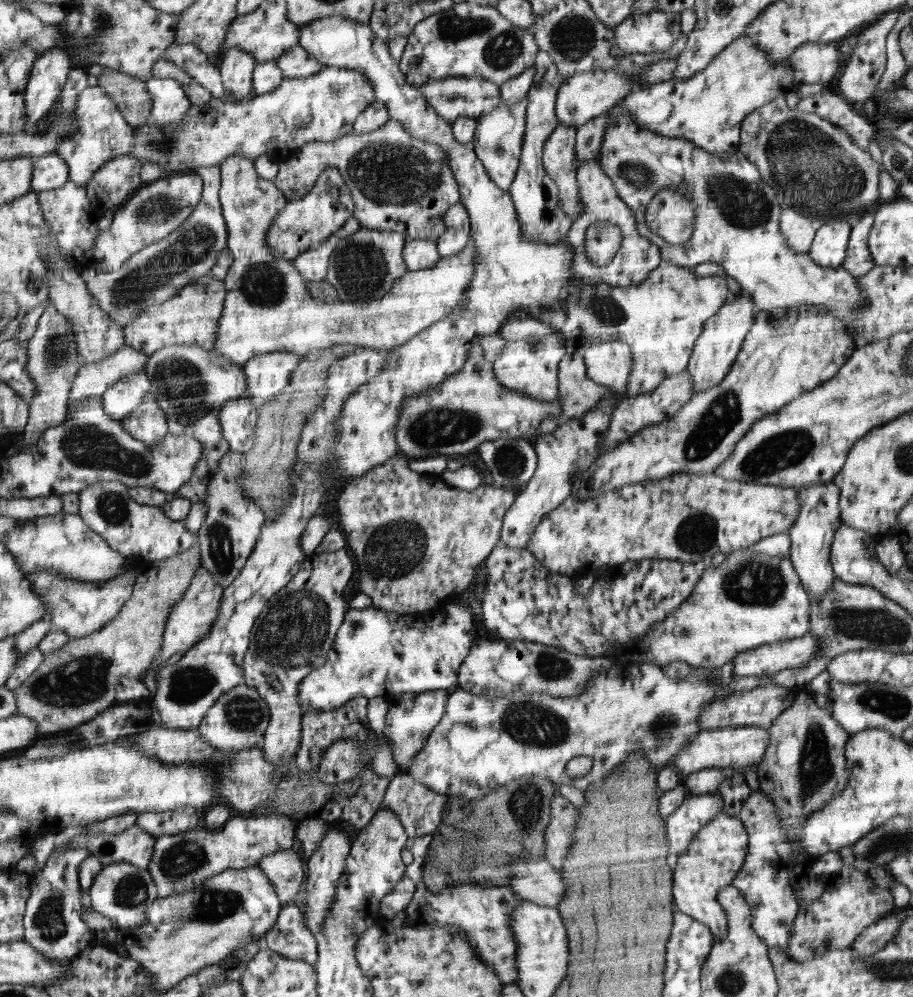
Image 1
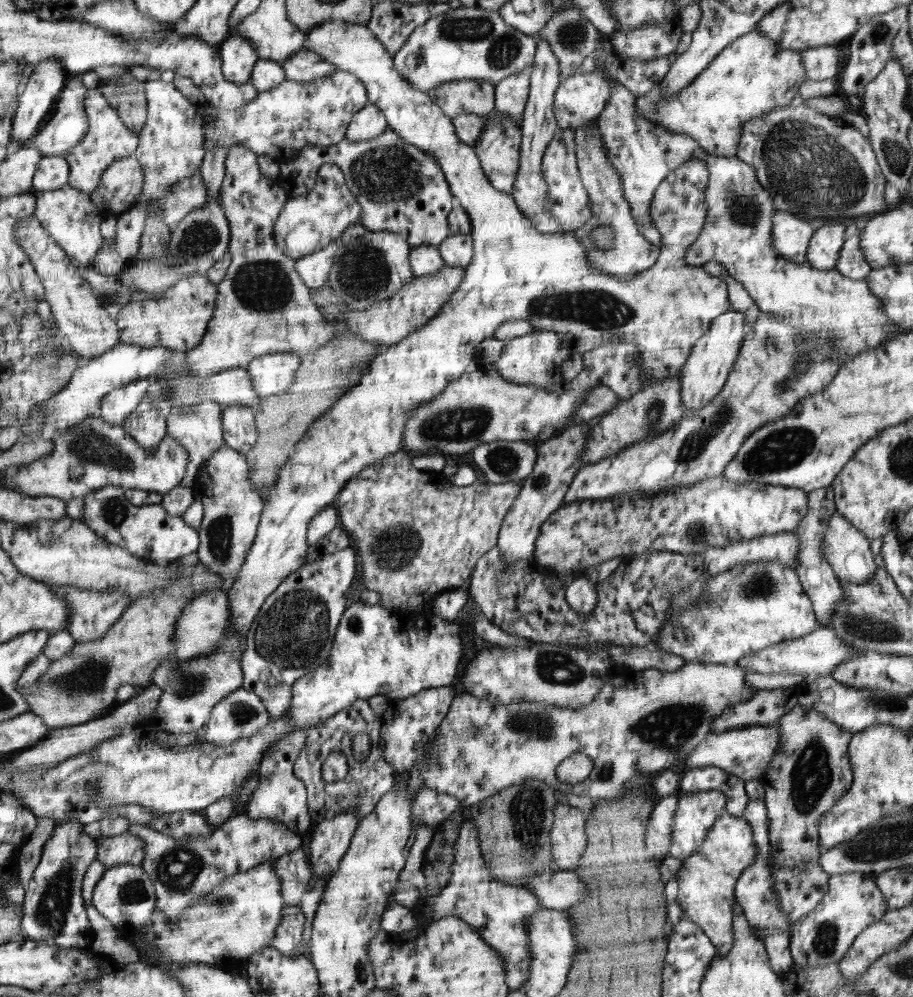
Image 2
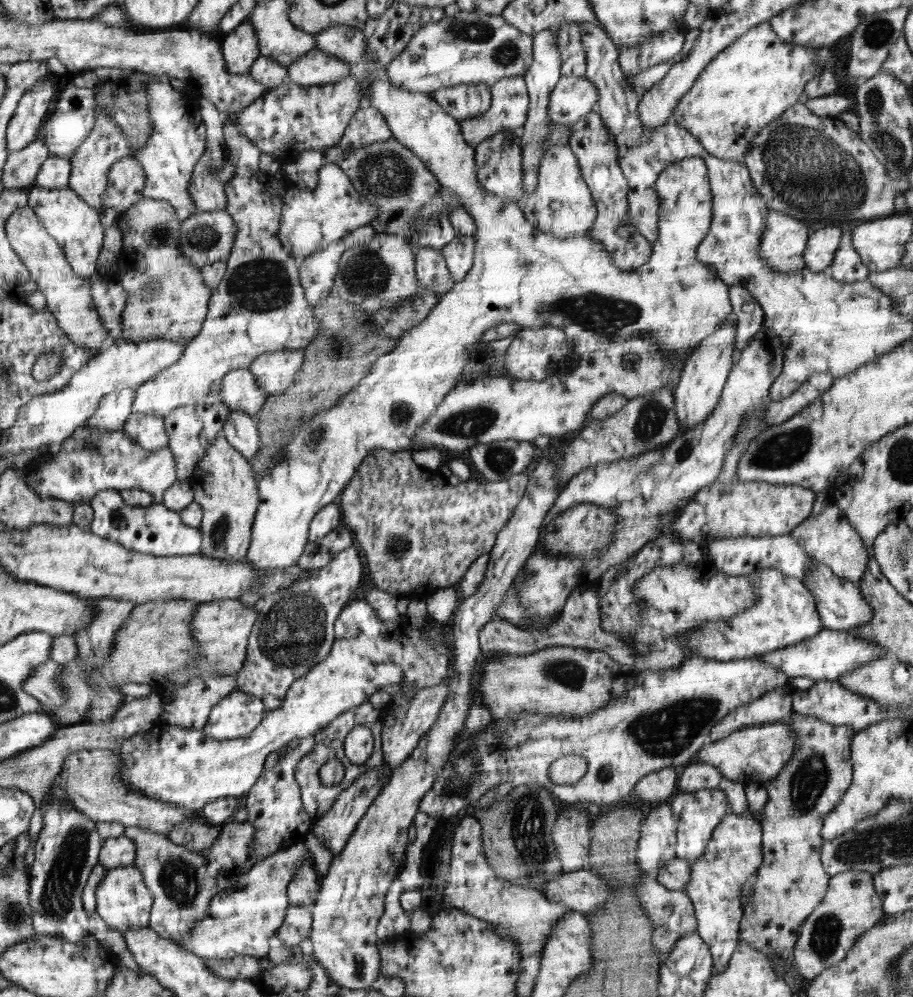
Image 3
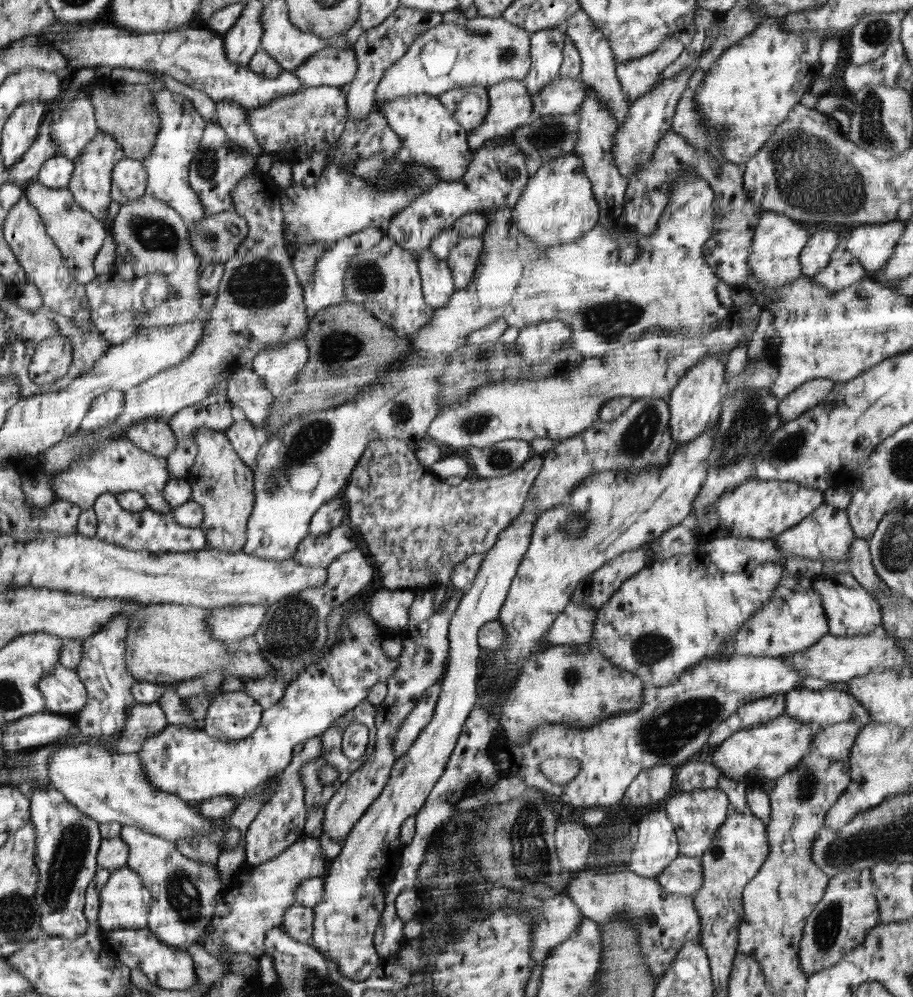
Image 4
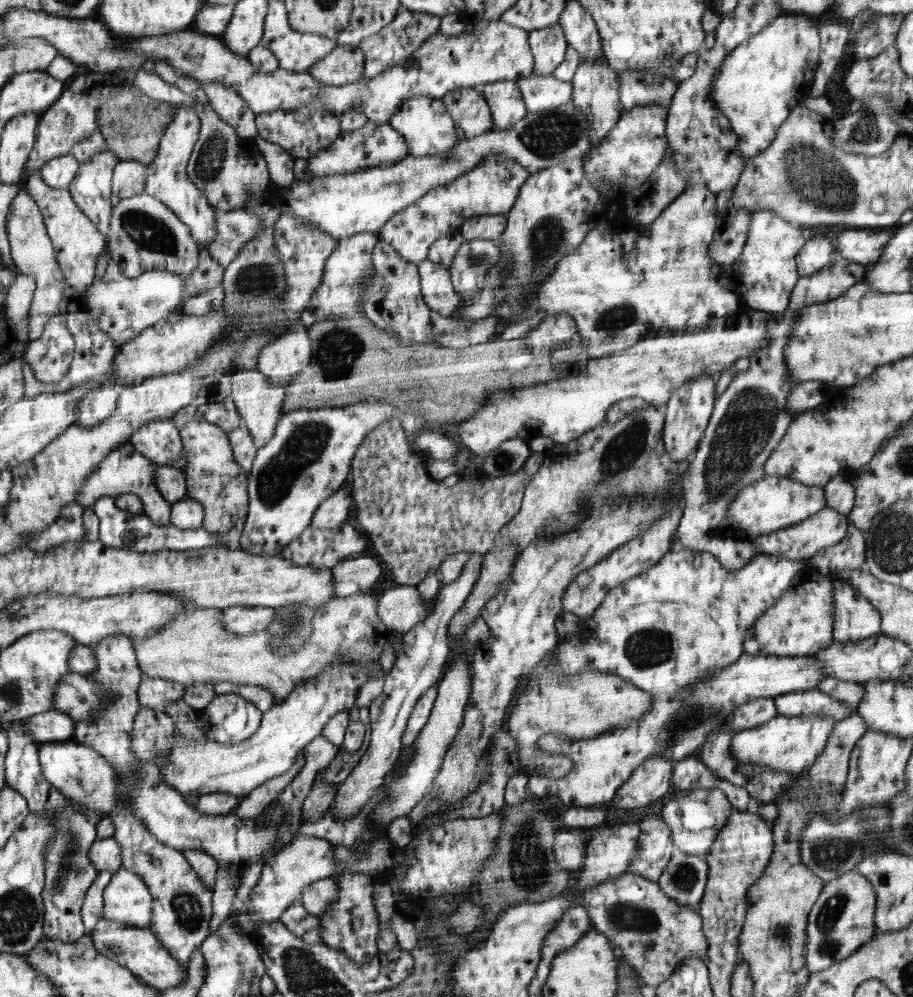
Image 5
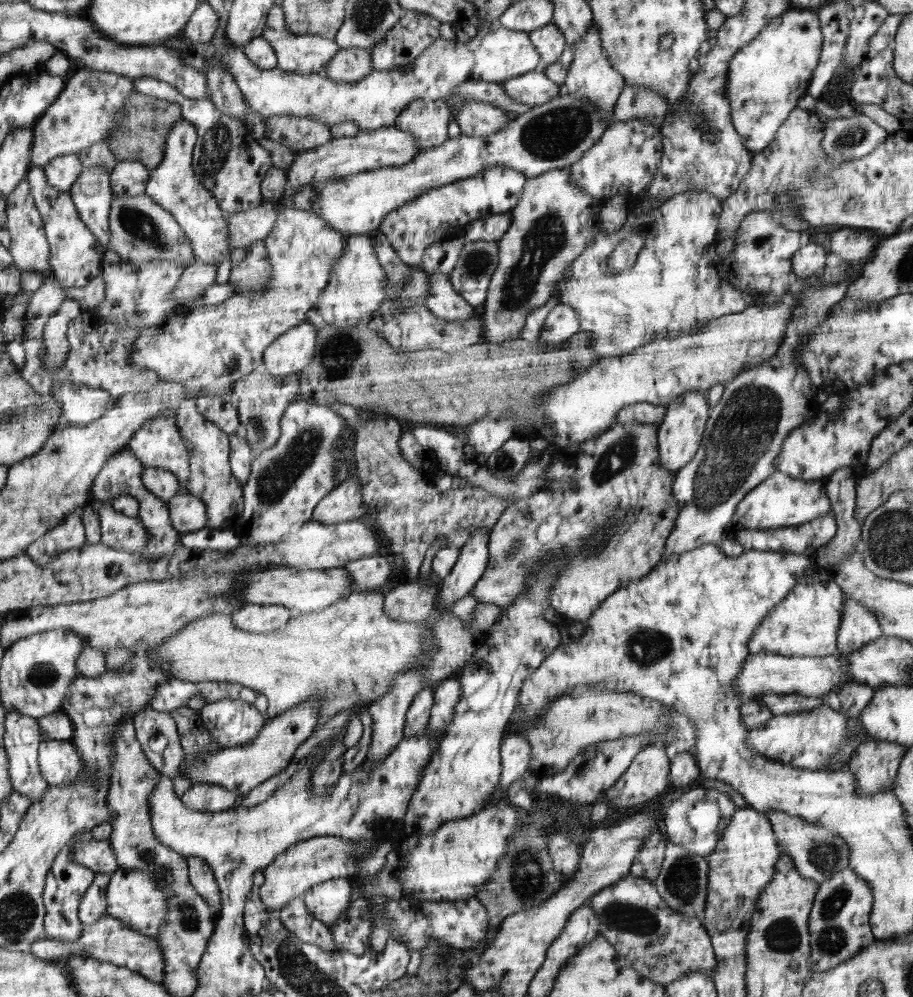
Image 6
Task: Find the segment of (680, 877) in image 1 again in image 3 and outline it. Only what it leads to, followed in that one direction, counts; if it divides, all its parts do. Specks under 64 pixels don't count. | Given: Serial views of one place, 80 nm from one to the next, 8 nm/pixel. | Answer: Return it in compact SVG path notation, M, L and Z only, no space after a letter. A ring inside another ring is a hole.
M727 812L718 824L704 854L691 864L691 884L684 890L694 904L697 933L711 947L714 972L726 970L739 944L739 925L744 917L743 888L762 865L761 821L750 815Z

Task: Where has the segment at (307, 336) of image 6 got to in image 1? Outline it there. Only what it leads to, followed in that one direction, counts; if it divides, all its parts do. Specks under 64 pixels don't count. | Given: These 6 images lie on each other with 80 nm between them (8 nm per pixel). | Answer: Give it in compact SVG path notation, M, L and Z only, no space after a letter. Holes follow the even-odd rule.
M288 352L256 355L242 366L247 376L247 396L267 401L276 394L283 394L299 362L297 354Z

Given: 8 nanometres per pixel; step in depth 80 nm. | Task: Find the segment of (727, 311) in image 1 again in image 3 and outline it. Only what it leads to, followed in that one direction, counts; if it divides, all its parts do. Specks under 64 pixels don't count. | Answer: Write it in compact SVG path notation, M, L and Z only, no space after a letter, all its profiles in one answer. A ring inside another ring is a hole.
M730 315L721 322L718 330L710 336L699 341L694 351L690 352L689 357L684 362L682 377L675 387L675 406L679 412L679 429L694 429L696 425L704 423L711 417L715 406L719 404L723 395L724 386L730 377L731 369L735 365L735 338L738 330L736 322Z

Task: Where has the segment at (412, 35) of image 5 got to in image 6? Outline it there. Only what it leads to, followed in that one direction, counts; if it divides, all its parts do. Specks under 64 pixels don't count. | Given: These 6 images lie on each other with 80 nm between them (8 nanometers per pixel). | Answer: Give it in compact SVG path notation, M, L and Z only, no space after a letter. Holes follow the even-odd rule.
M404 11L385 38L369 50L372 54L373 72L389 71L404 64L410 65L435 40L440 37L441 23L429 15Z

